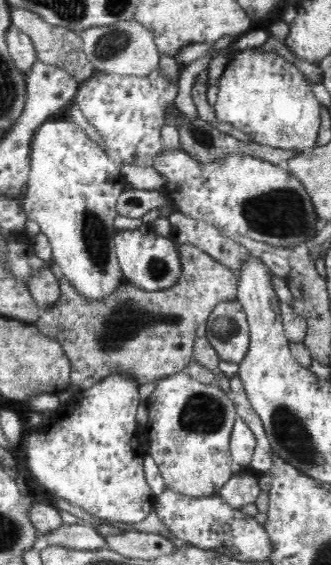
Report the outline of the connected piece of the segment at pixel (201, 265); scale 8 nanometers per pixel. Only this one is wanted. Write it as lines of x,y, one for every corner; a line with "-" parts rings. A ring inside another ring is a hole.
173,210
167,218
171,225
169,236
178,244
191,244
191,288
185,288
185,284
189,284
187,280
178,280
171,288
155,292
123,282
123,288
119,288
119,292
115,292
111,300
101,299
99,304
91,304
91,299
83,300
83,295
77,293
71,283
67,284
67,280
63,280
63,274
57,273
60,288
58,301
46,308
33,324
38,327
39,332
55,339
62,346
70,360
71,385
88,389
108,376
125,374
141,385
185,372
188,364
193,362
197,326
208,320
217,304
236,298
239,284
237,274
250,254
247,248
221,235
218,228
185,216
179,210

